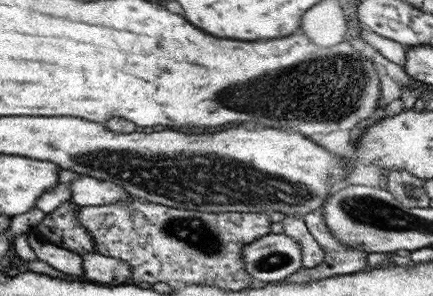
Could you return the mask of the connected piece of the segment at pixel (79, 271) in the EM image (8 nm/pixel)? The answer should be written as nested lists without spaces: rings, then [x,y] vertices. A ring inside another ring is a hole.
[[[31,233],[27,239],[39,260],[45,261],[61,273],[83,275],[83,258],[79,254],[53,244],[41,243]]]

